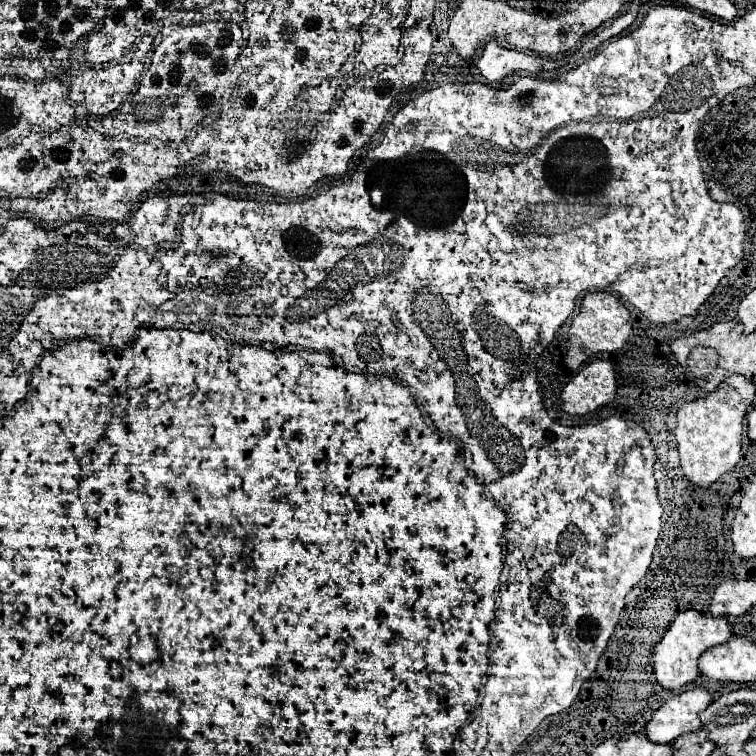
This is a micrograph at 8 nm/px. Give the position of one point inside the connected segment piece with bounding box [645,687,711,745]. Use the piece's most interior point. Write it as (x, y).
(678, 715)

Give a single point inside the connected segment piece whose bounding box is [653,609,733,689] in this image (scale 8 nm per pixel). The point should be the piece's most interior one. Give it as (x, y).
(691, 632)

